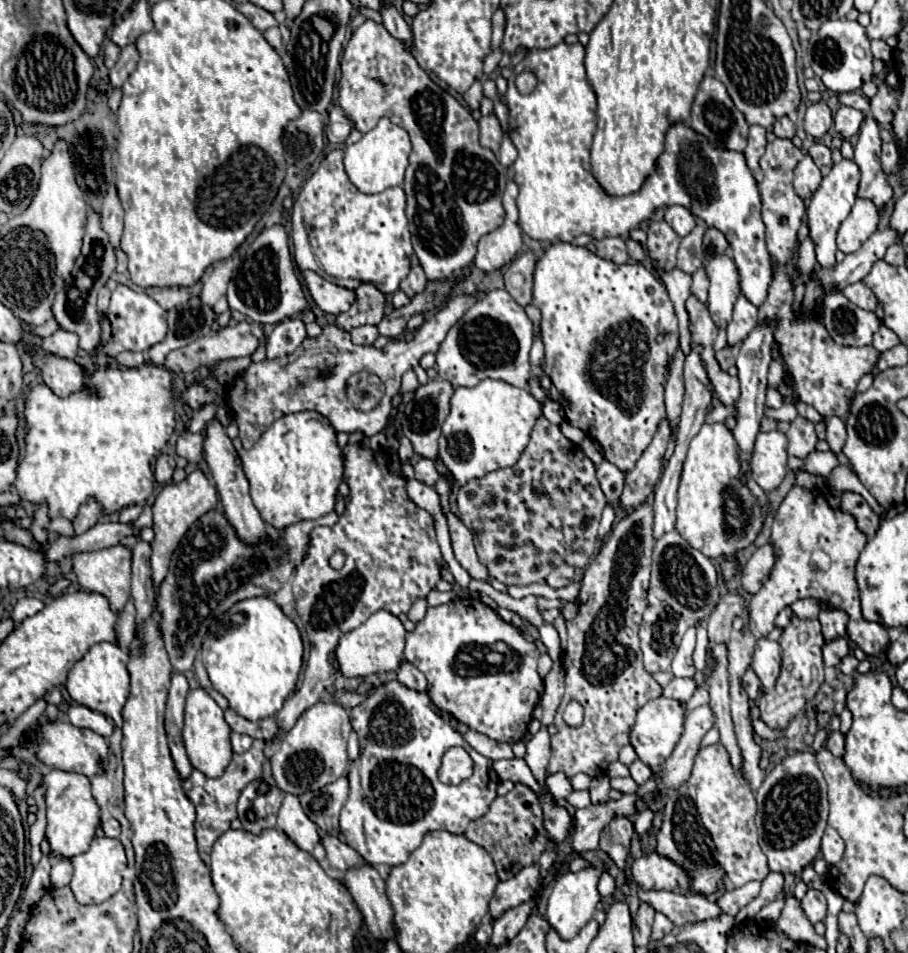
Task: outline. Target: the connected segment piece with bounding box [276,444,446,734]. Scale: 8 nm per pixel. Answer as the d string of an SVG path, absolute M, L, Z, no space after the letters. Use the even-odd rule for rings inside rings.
M362 444L344 446L344 478L352 498L334 526L316 526L312 530L310 554L294 574L296 612L312 640L312 650L302 688L298 688L276 714L284 734L334 684L338 666L330 662L330 658L342 634L358 628L378 610L386 610L394 616L408 612L412 604L418 598L426 598L442 578L440 570L446 562L436 542L434 518L408 498L406 478L394 474L384 456L388 454ZM336 550L346 554L346 564L338 572L328 564L328 558Z

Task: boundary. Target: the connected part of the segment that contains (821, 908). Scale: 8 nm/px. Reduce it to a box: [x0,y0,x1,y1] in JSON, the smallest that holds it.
[800,888,826,924]

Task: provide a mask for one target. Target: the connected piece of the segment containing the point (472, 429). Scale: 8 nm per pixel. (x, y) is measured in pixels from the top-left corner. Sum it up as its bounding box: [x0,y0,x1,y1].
[440,378,542,486]

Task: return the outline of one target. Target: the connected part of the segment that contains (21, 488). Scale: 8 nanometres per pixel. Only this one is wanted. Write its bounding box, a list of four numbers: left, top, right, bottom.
[14,364,176,520]

